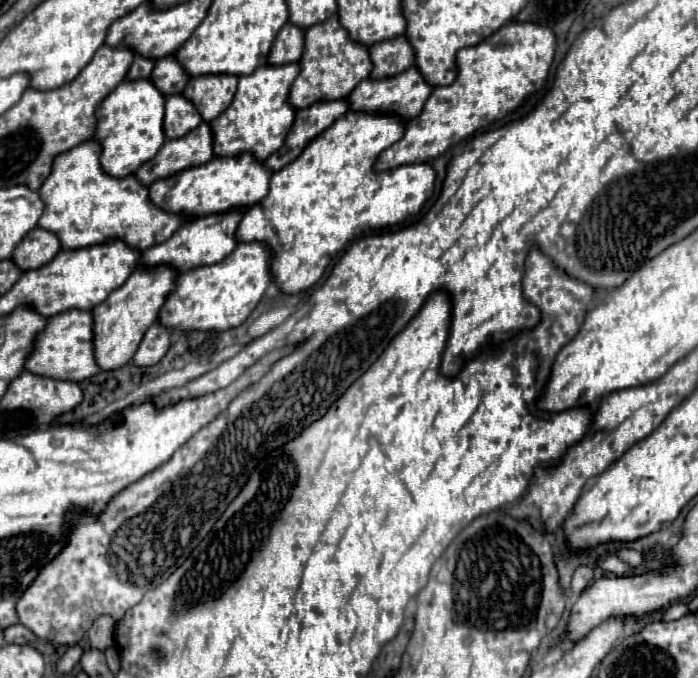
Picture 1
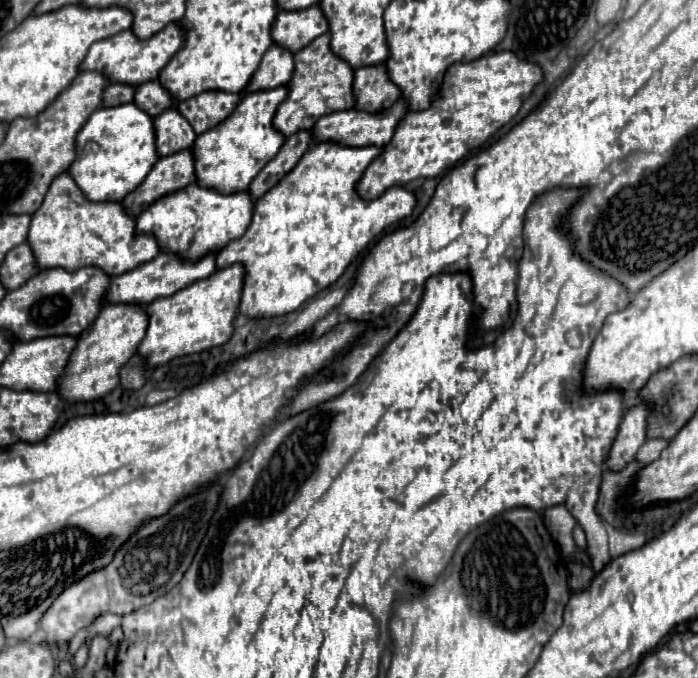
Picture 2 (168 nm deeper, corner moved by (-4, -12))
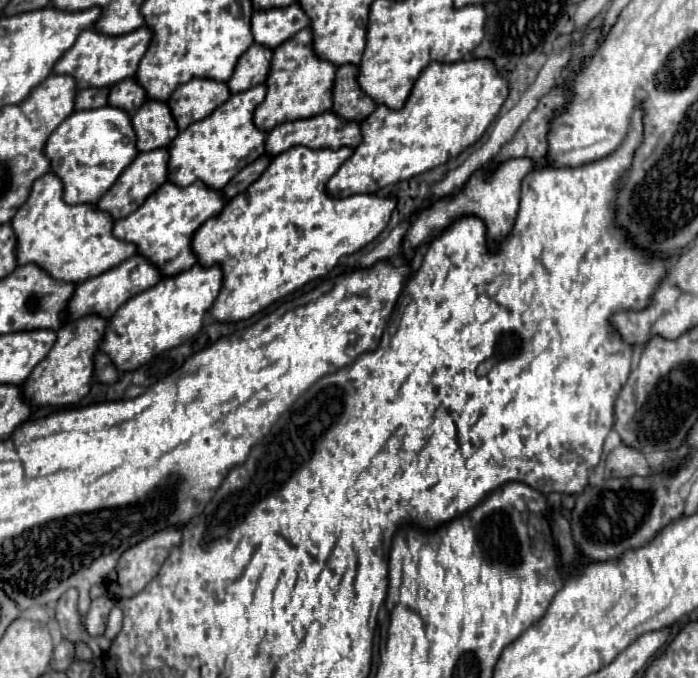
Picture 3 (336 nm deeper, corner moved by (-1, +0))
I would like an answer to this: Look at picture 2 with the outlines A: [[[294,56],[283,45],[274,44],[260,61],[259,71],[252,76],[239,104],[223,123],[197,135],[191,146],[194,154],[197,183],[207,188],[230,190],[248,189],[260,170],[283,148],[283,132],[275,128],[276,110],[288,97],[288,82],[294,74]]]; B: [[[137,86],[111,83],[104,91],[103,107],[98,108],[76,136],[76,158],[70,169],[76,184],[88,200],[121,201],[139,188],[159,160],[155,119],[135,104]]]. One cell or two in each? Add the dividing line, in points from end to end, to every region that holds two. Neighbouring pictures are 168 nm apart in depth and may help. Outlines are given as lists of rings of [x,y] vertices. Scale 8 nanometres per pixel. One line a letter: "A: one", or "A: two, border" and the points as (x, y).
A: two, border (286, 85), (278, 84), (275, 87), (255, 88), (246, 92)
B: two, border (133, 101), (130, 100), (127, 103), (103, 107)

